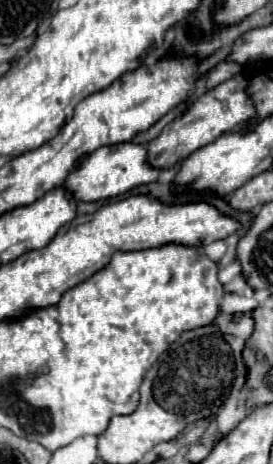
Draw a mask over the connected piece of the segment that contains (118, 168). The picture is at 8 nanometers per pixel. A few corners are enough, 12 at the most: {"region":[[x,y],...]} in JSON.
{"region":[[99,147],[67,177],[77,201],[157,181],[147,147]]}

